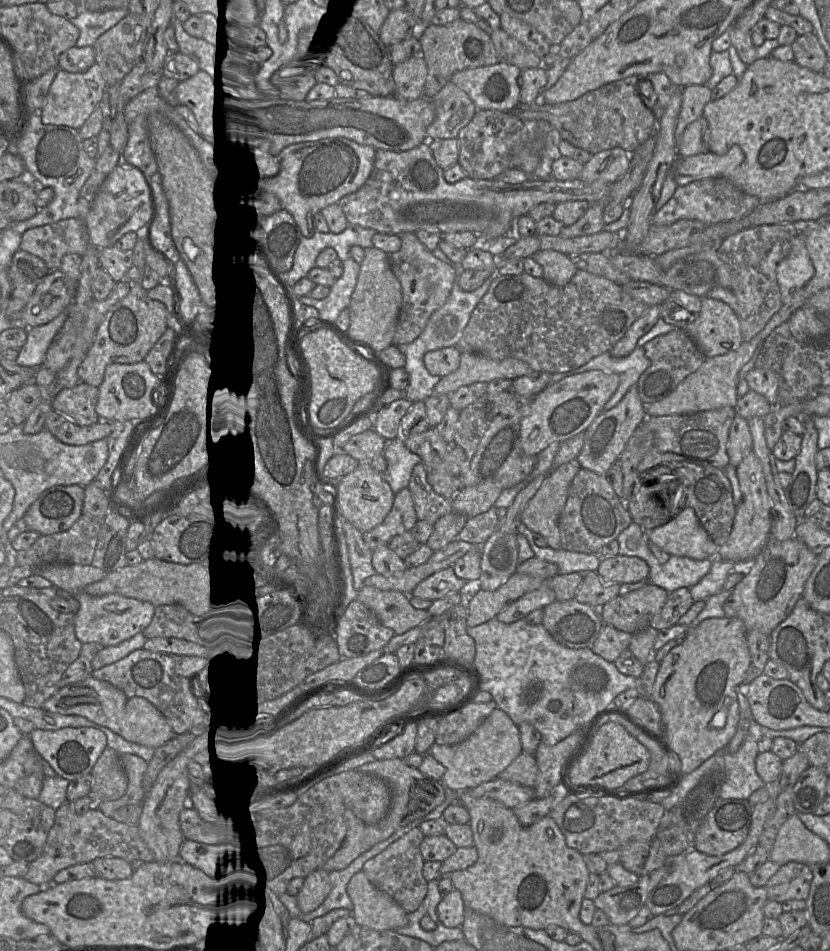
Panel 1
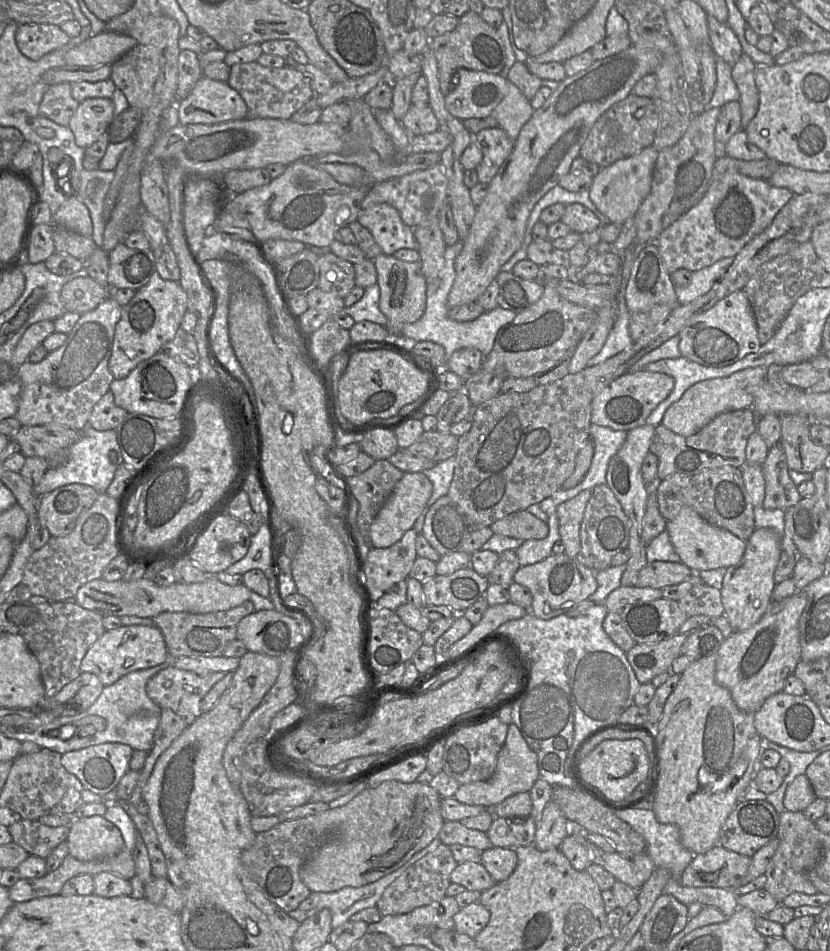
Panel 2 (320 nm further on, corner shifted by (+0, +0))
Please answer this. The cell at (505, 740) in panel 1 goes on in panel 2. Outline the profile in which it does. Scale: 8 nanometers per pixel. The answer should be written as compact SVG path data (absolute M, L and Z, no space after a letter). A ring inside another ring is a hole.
M515 724L508 725L505 742L498 754L497 765L493 775L484 781L460 784L454 798L468 805L481 805L492 808L507 797L520 792L529 792L540 777L538 758L533 752Z

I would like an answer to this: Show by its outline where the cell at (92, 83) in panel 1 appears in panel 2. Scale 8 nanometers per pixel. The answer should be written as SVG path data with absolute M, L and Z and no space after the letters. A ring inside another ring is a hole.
M89 98L80 102L68 125L73 132L77 146L87 148L105 135L114 118L113 111L113 101L109 98Z

